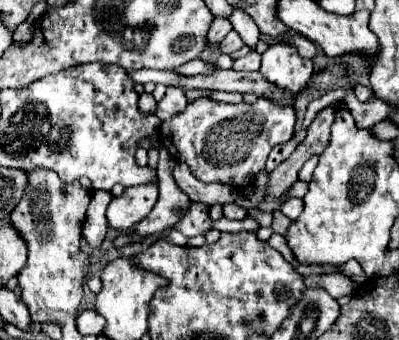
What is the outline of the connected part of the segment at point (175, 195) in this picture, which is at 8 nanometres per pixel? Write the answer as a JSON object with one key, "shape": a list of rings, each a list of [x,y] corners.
{"shape":[[[159,154],[159,164],[157,164],[157,176],[159,176],[159,198],[149,216],[145,220],[137,222],[131,228],[131,236],[149,236],[159,230],[171,230],[189,210],[191,200],[189,196],[179,190],[175,184],[173,176],[167,170],[167,156]]]}

